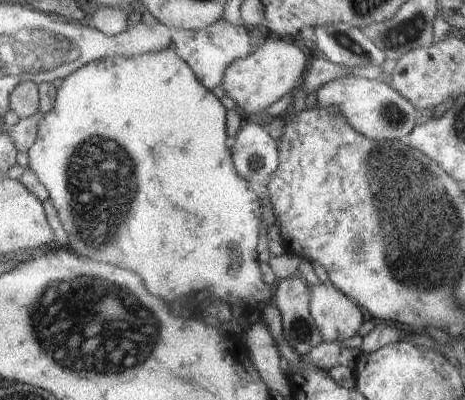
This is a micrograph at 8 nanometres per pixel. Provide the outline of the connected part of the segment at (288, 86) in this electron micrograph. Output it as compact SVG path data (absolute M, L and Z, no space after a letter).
M287 39L266 40L255 52L244 59L236 59L228 65L222 86L225 95L246 111L254 120L266 119L266 113L276 101L292 93L300 83L308 67L308 55Z

